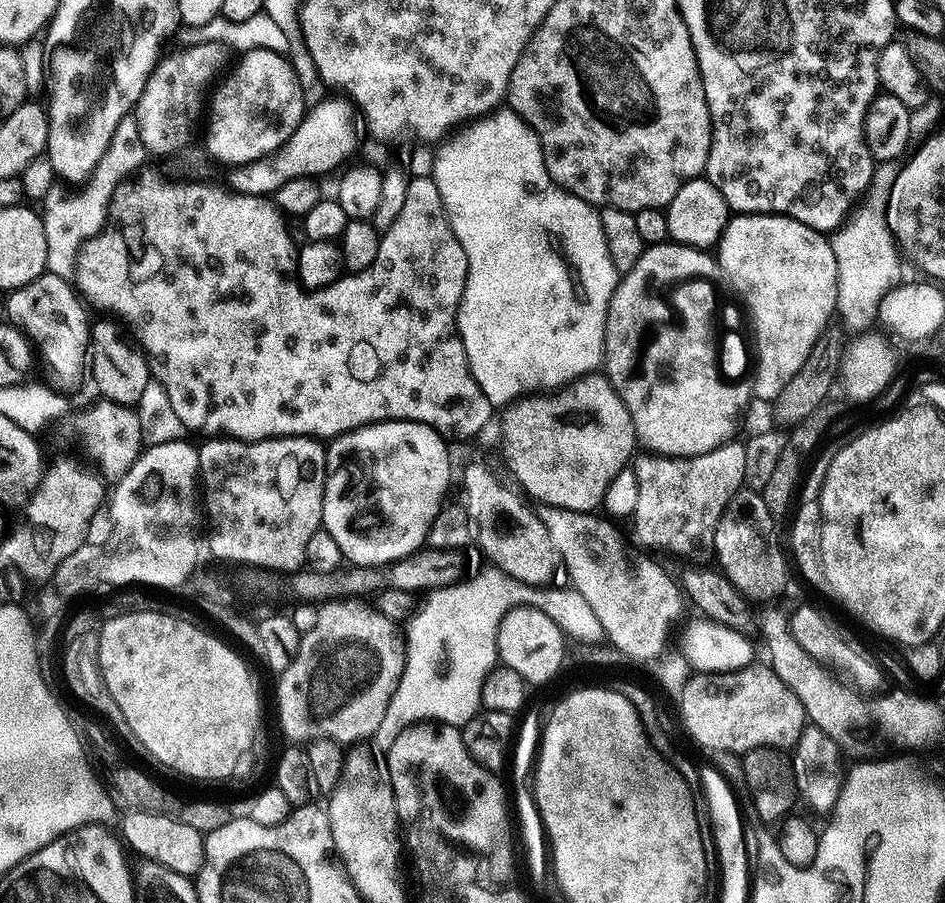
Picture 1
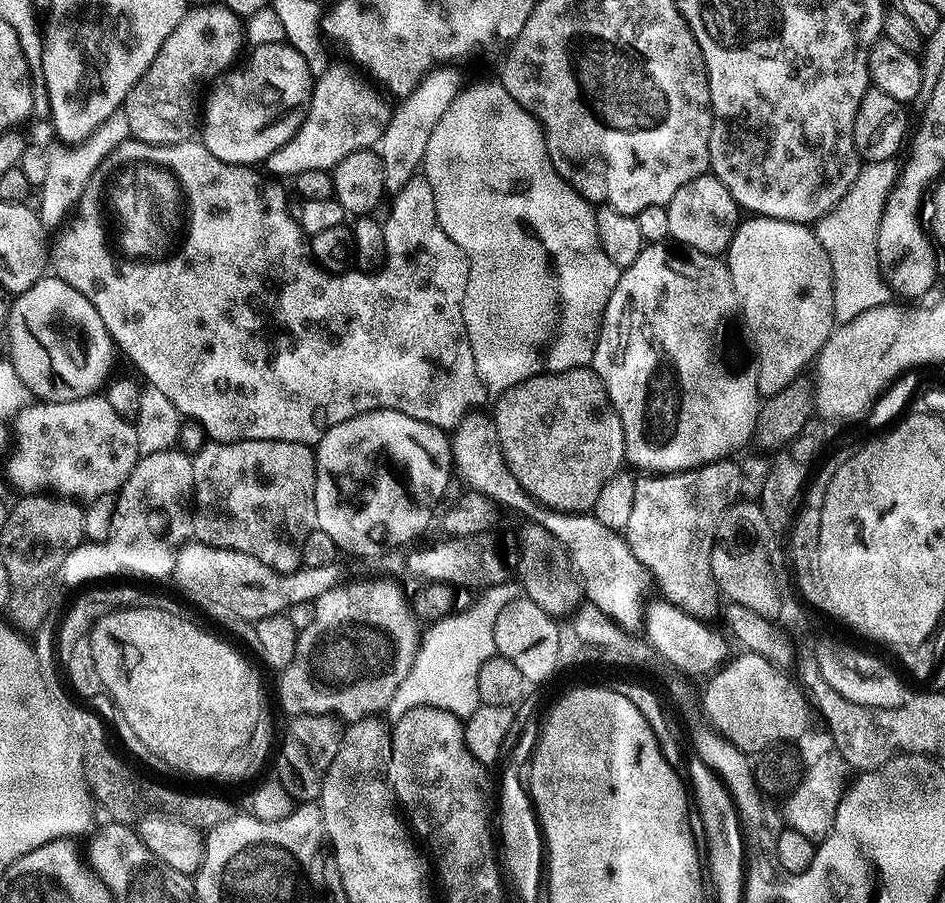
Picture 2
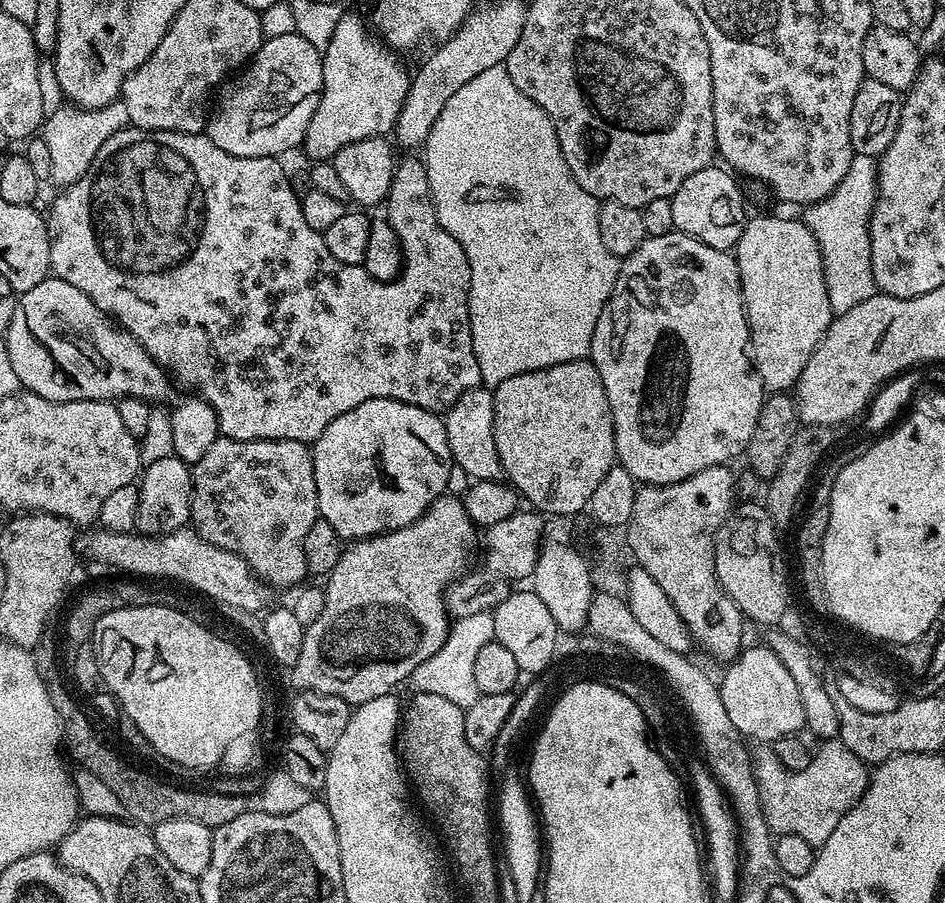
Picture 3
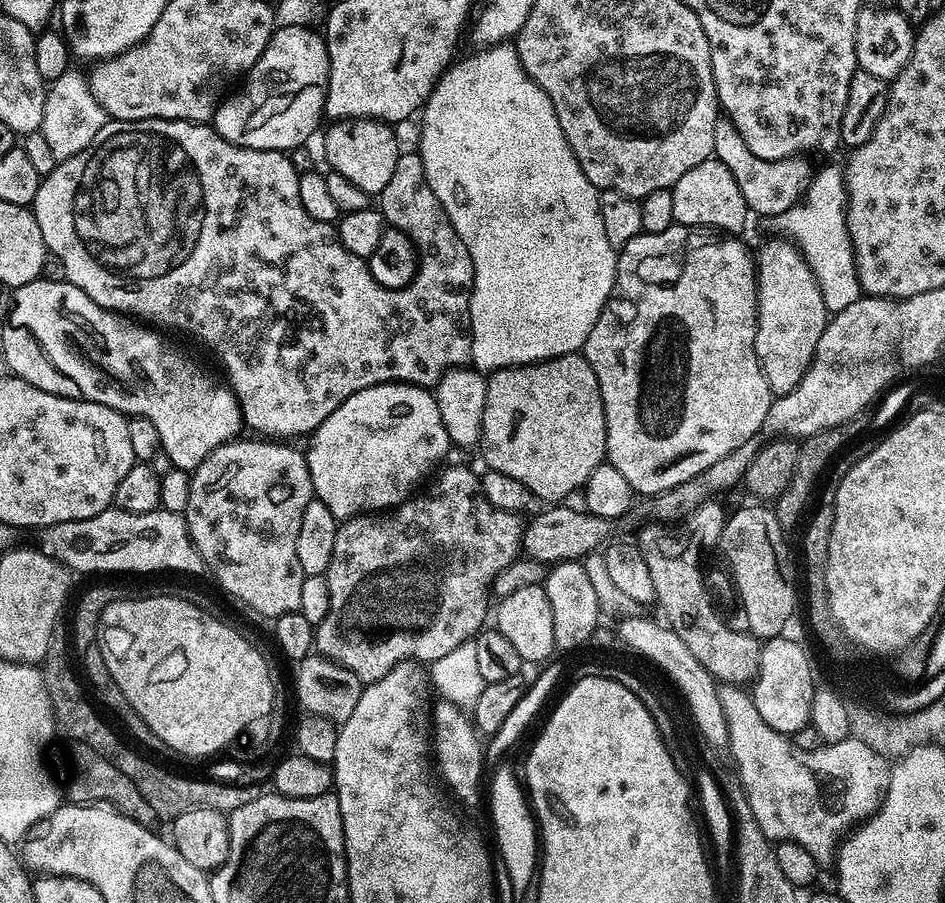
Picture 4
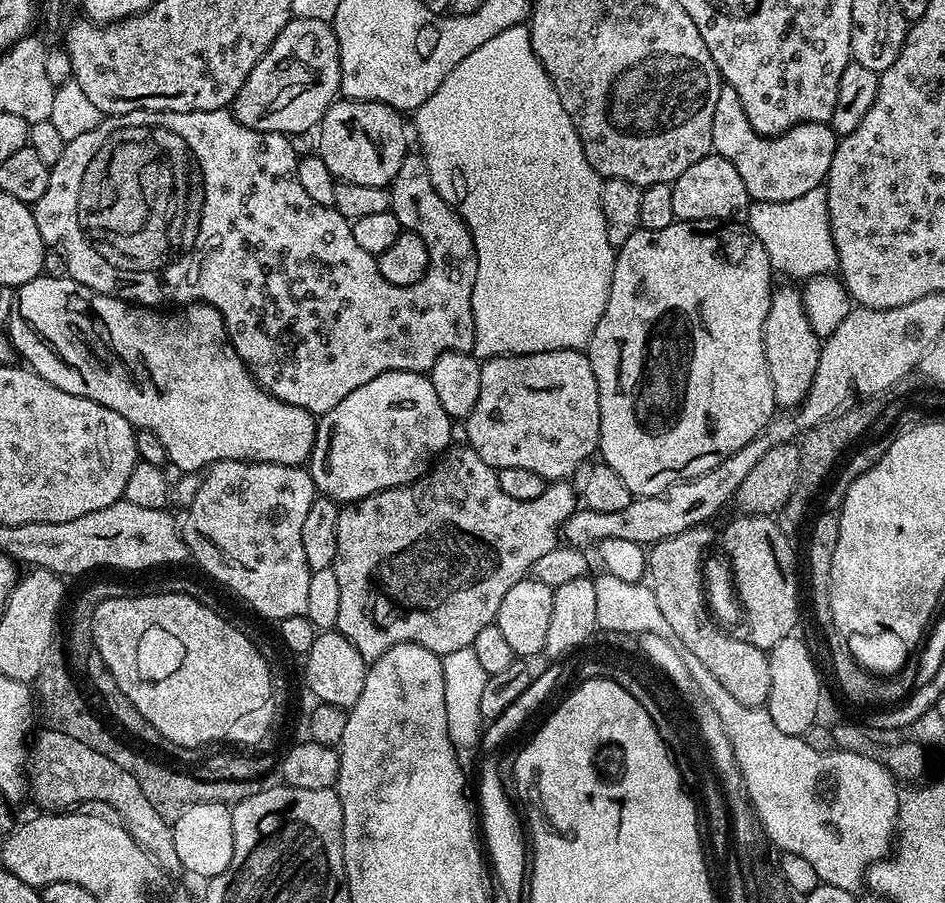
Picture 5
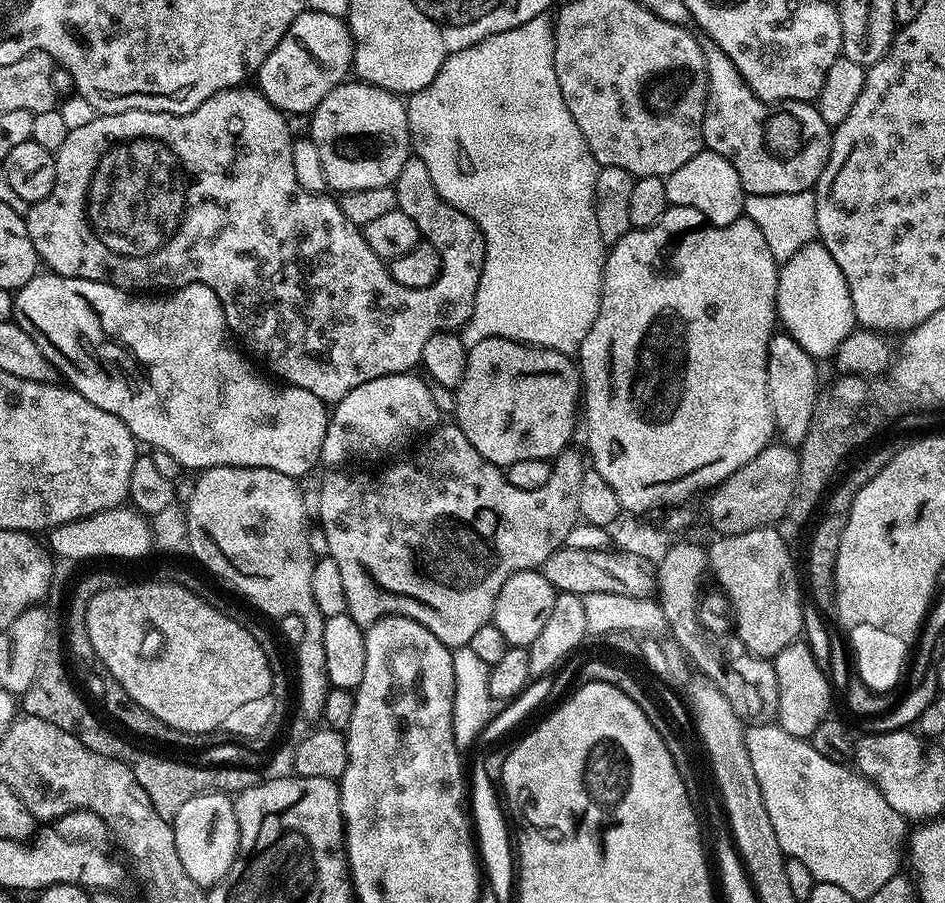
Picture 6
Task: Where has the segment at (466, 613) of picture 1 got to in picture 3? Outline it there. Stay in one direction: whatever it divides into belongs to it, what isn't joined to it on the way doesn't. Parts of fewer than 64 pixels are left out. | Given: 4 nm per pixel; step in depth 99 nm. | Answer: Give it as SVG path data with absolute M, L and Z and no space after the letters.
M492 612L470 614L470 618L455 621L449 627L448 637L444 645L436 651L426 662L422 662L410 677L410 684L416 692L442 694L442 698L450 698L460 708L469 708L476 700L477 693L472 687L474 682L474 658L482 646L486 646L494 639L494 618Z

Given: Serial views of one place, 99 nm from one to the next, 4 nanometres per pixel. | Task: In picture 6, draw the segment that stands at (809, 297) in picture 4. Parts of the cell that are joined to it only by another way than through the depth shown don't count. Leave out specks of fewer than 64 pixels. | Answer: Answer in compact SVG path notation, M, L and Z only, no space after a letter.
M773 335L768 347L768 389L770 390L770 406L774 414L776 431L781 441L799 446L806 438L806 430L810 430L810 422L814 417L816 401L822 392L820 380L816 377L817 361L790 335Z

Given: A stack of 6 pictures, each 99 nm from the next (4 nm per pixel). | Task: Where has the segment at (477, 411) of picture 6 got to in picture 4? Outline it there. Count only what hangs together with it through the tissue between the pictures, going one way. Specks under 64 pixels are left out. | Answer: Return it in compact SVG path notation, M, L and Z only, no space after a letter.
M571 352L558 358L543 360L537 364L520 364L517 368L500 368L497 372L488 376L488 393L486 394L486 410L484 411L484 427L482 429L482 440L496 456L501 456L505 464L500 464L498 471L509 476L511 481L518 480L522 484L529 484L538 495L548 502L564 502L571 492L576 492L585 487L594 474L594 470L599 464L605 463L606 453L608 451L608 419L604 413L604 398L600 393L600 378L597 369L592 369L590 361L584 357L584 354Z

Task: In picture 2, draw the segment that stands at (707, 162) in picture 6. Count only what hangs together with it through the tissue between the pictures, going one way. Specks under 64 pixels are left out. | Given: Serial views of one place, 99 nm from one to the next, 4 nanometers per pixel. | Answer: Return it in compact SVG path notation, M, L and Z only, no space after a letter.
M705 174L686 182L666 205L670 218L670 237L677 244L702 250L711 256L720 256L732 241L736 226L742 219L742 209L734 202L730 190L718 182L718 178Z

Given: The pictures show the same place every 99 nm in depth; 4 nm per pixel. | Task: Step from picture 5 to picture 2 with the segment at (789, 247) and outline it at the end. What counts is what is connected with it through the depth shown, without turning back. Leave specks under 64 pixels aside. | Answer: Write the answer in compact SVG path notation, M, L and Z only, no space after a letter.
M895 159L882 162L861 163L854 186L820 220L815 221L814 231L818 242L826 250L832 267L834 314L836 324L845 324L866 310L889 303L890 287L880 264L878 236L888 195L900 177L901 165Z

